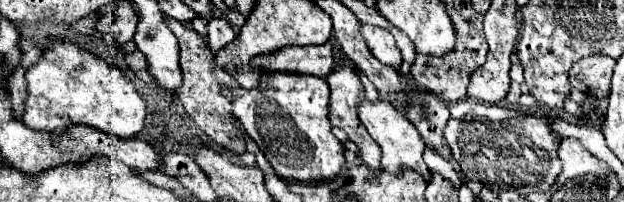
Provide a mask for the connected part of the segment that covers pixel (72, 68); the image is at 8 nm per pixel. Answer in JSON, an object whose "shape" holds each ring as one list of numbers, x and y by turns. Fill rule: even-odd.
{"shape":[[62,40,46,48,38,64,26,70,28,100,24,124,30,130,48,134,66,134,74,124,84,124,116,138,132,138,144,128,146,102,134,84,106,60]]}

